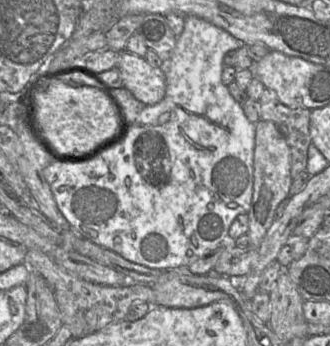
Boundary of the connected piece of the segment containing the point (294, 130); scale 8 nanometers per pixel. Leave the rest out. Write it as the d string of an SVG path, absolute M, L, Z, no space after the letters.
M265 88L260 103L260 119L273 122L284 136L291 152L291 175L306 172L308 148L312 144L309 124L311 110L284 105L277 93Z

